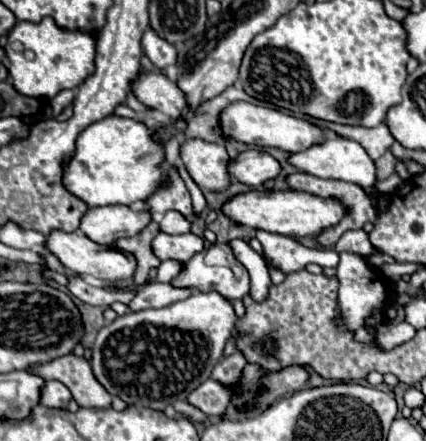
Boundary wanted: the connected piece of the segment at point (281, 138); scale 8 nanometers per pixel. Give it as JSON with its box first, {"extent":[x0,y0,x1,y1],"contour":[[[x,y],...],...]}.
{"extent":[219,102,325,152],"contour":[[[249,102],[229,104],[219,114],[219,128],[221,128],[225,138],[231,138],[235,142],[243,142],[243,144],[249,144],[249,146],[273,146],[273,148],[281,148],[285,152],[305,150],[305,146],[311,146],[311,144],[317,144],[317,142],[325,140],[321,128],[309,124],[307,120],[287,116],[279,110],[255,106],[255,104],[249,104]]]}

